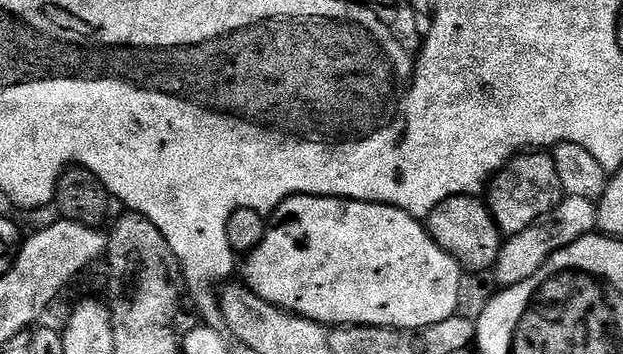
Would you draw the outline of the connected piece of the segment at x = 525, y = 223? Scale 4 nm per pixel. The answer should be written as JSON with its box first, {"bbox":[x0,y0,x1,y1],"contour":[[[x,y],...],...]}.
{"bbox":[489,151,563,235],"contour":[[[525,151],[512,158],[495,182],[489,210],[505,235],[522,233],[527,227],[544,221],[563,200],[559,171],[555,171],[552,156],[545,151]]]}

